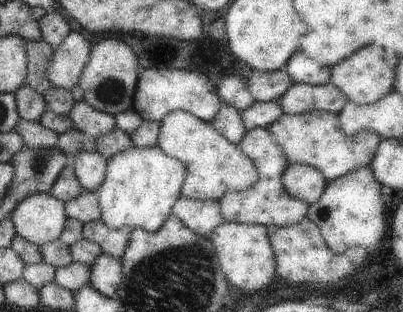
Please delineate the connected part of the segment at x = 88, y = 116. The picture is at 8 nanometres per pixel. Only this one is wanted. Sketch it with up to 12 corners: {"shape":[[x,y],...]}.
{"shape":[[76,101],[68,116],[94,140],[117,129],[113,115]]}

